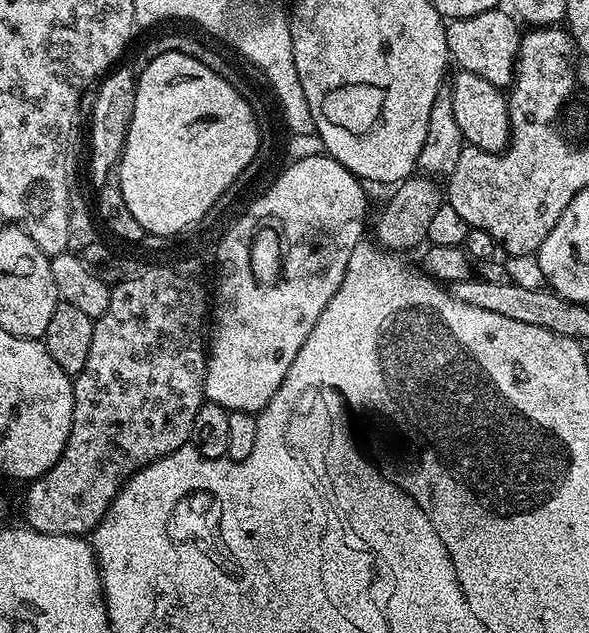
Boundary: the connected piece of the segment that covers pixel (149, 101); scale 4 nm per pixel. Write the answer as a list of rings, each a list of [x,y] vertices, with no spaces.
[[[179,52],[161,54],[160,57],[145,66],[144,72],[140,74],[136,83],[132,120],[128,127],[126,143],[121,151],[121,159],[117,164],[117,180],[121,184],[121,194],[125,198],[125,206],[129,206],[129,214],[133,214],[133,218],[137,218],[137,222],[141,222],[144,233],[151,235],[152,232],[155,236],[173,236],[169,238],[175,238],[178,232],[186,233],[192,226],[199,224],[203,215],[214,206],[221,194],[225,194],[227,188],[253,162],[255,156],[260,155],[259,141],[261,141],[261,135],[258,120],[254,116],[249,102],[225,78],[189,54]]]

